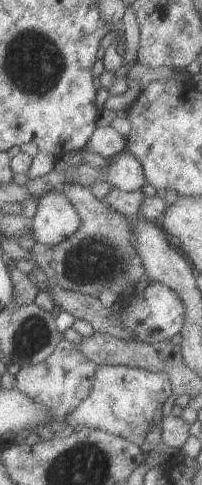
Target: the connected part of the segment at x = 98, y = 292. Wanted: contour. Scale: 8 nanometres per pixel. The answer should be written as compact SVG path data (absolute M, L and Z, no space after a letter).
M61 185L53 190L64 191L69 196L83 221L81 227L64 242L52 247L37 241L32 247L31 255L49 280L65 289L91 294L101 299L107 308L116 304L120 296L152 283L143 258L134 244L134 223L123 212L112 208L104 199L97 199L89 185Z

